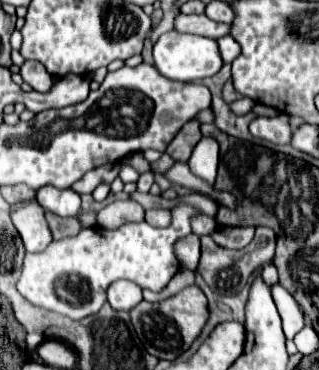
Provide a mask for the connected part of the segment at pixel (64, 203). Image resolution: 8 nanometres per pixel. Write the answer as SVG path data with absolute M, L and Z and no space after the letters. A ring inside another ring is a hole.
M42 186L36 192L36 200L44 210L54 212L62 218L76 216L80 212L80 196L70 188L68 190L58 190L54 186Z

